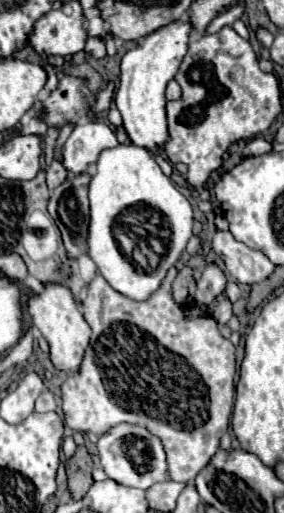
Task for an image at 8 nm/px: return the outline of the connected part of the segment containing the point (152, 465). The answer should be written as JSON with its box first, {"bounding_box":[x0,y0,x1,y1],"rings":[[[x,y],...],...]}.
{"bounding_box":[98,424,168,490],"rings":[[[130,424],[114,426],[110,434],[104,434],[98,440],[98,456],[100,456],[102,468],[108,474],[108,478],[124,486],[148,490],[156,482],[164,482],[168,478],[166,476],[168,474],[166,454],[162,450],[162,444],[148,430],[142,430],[142,426],[130,426]]]}

